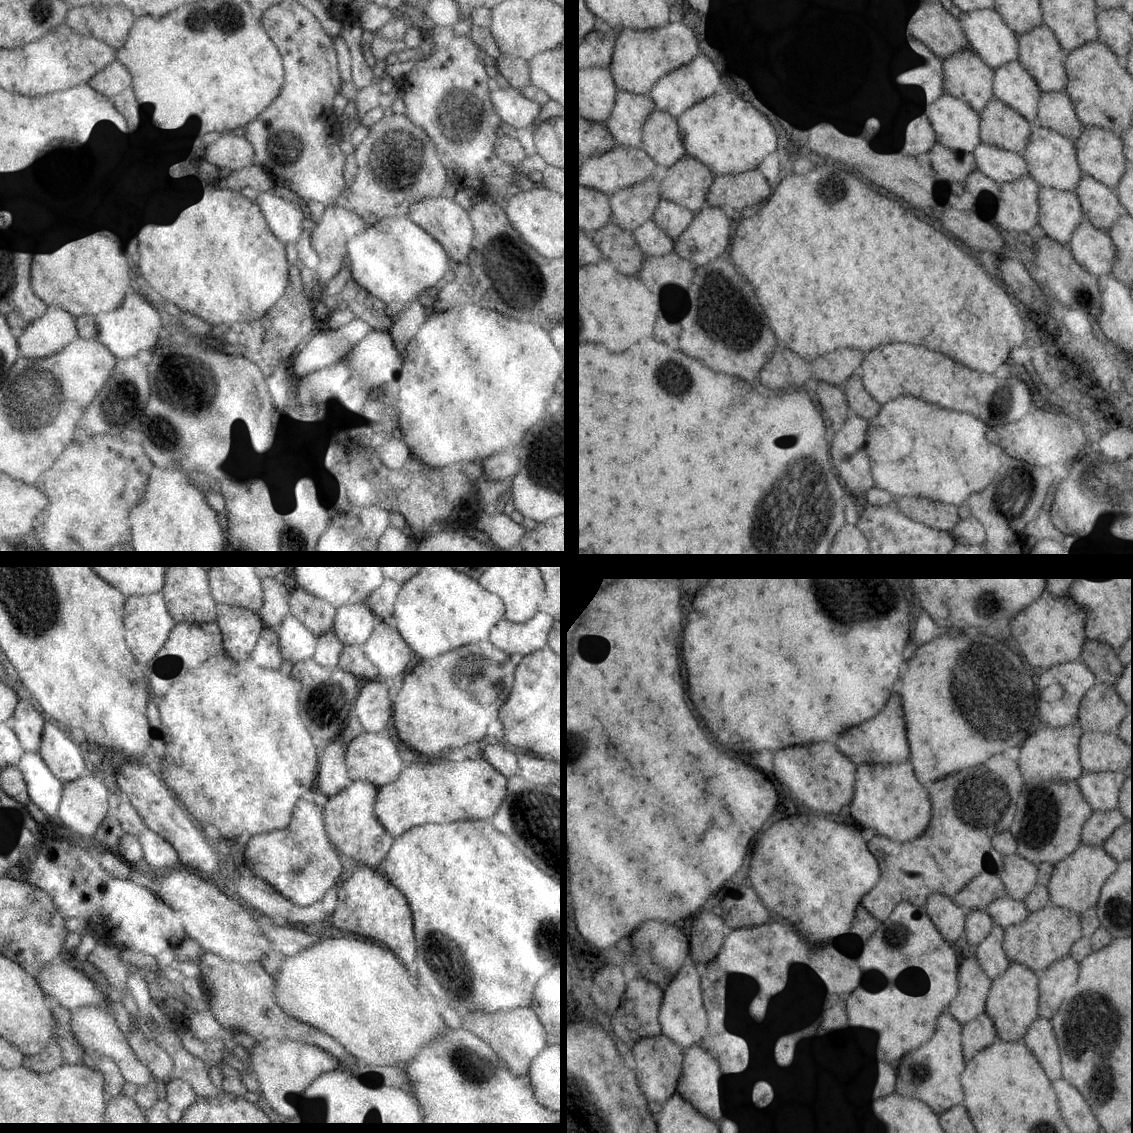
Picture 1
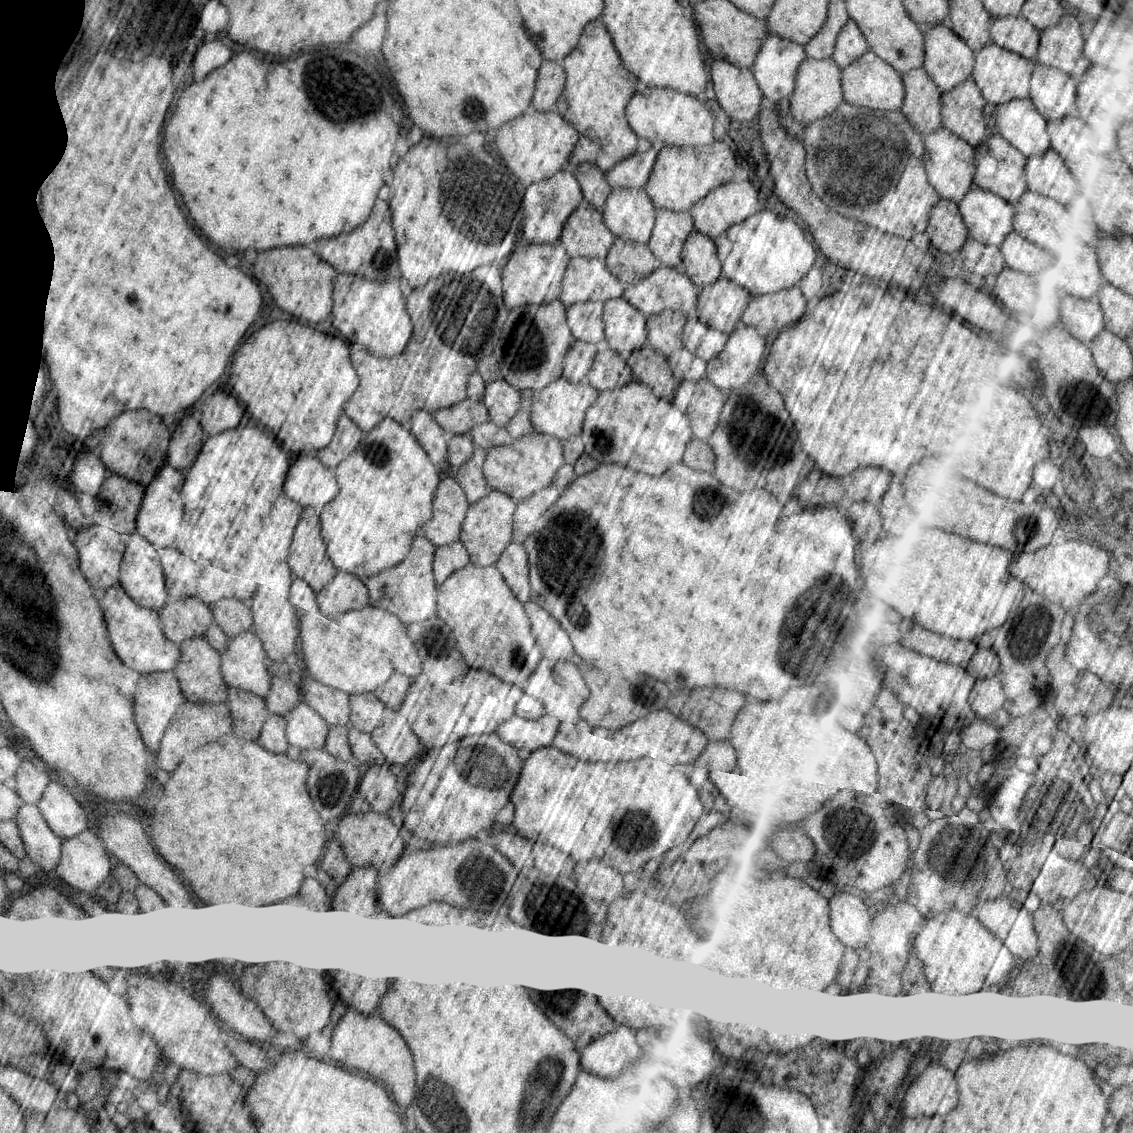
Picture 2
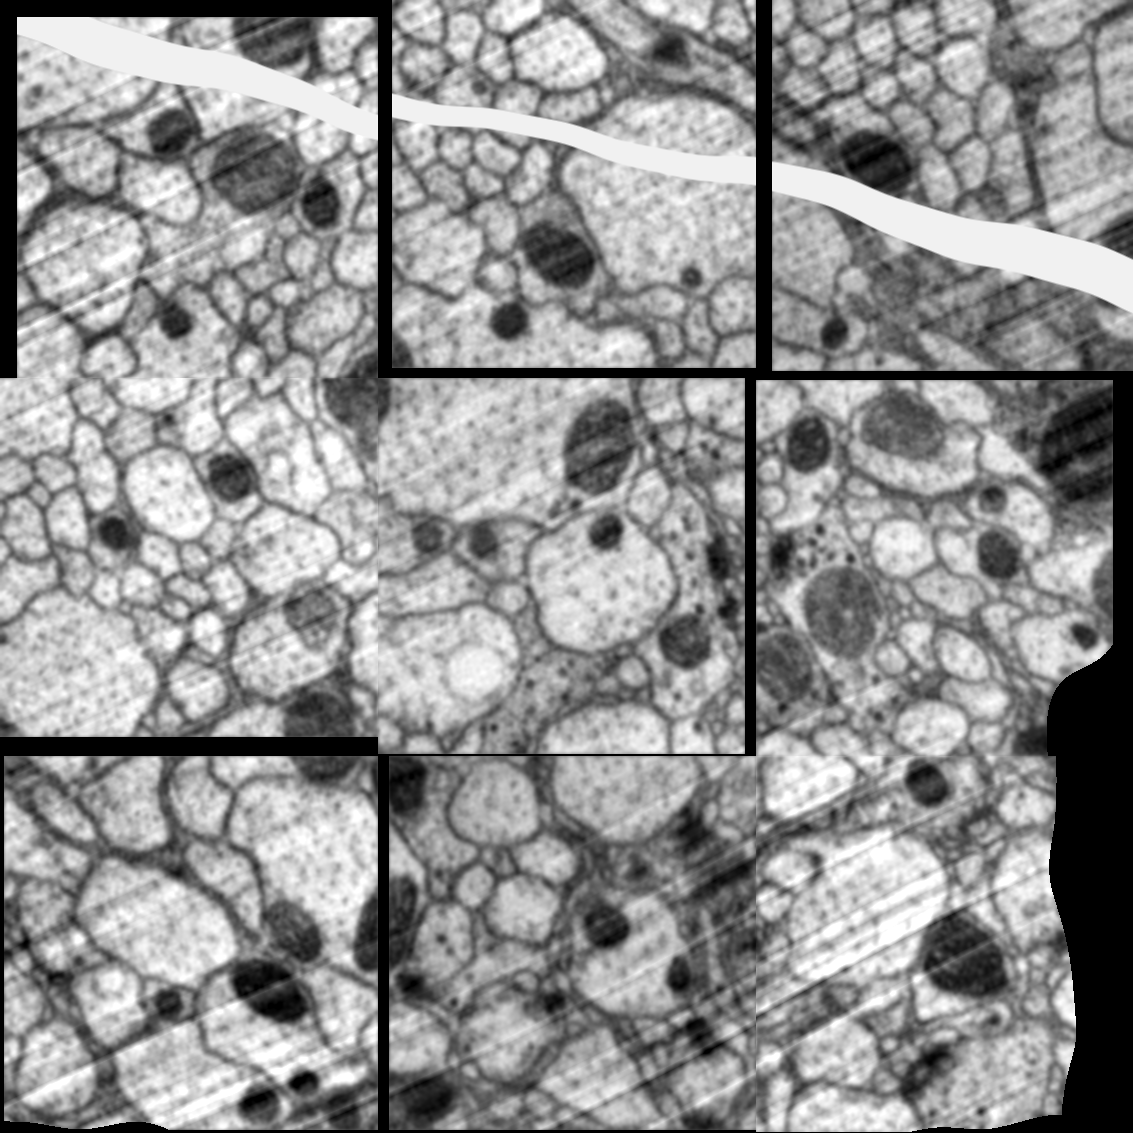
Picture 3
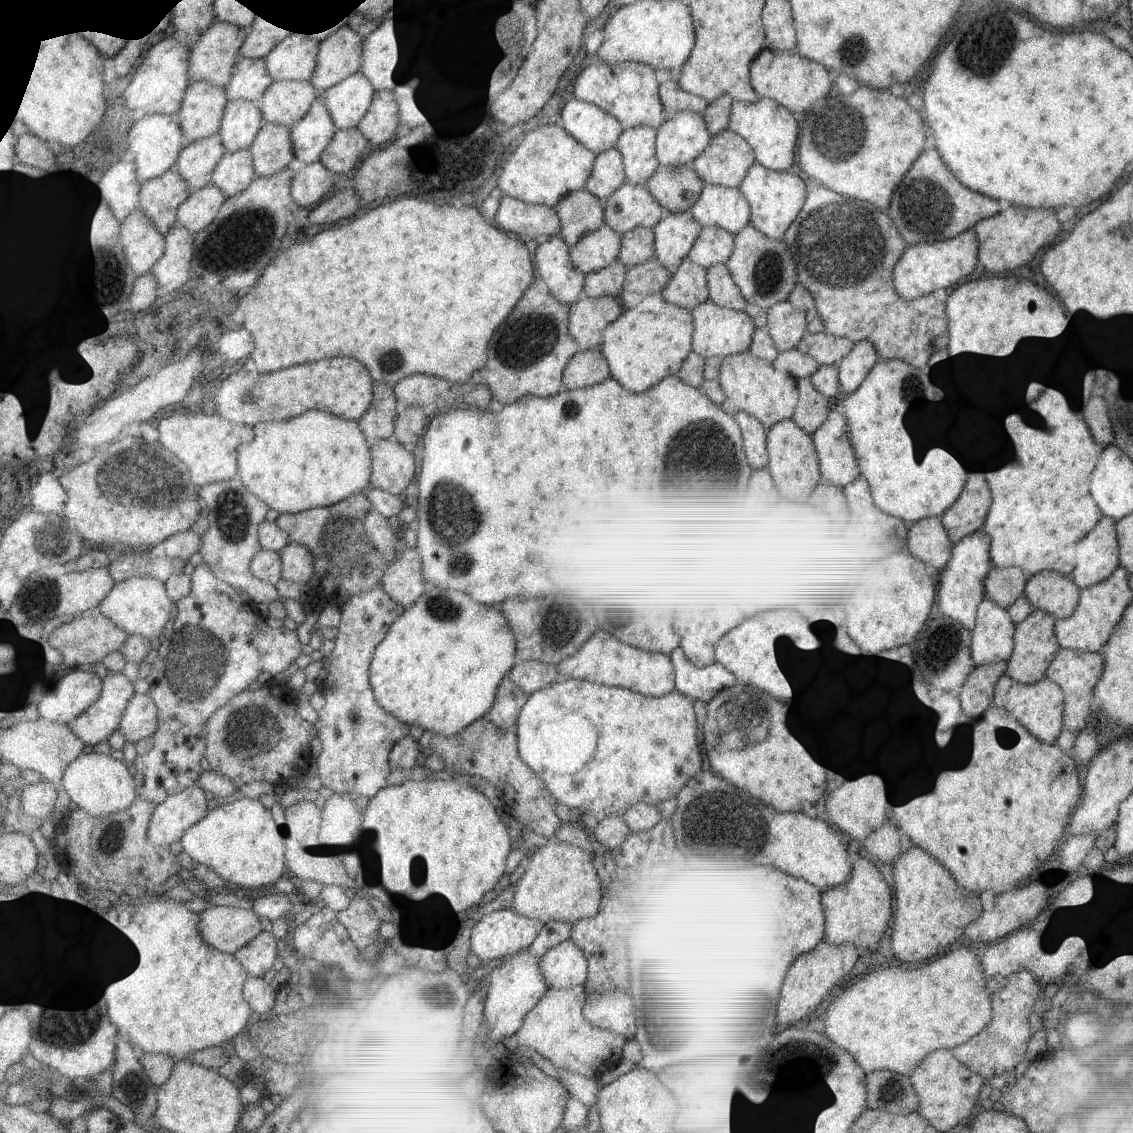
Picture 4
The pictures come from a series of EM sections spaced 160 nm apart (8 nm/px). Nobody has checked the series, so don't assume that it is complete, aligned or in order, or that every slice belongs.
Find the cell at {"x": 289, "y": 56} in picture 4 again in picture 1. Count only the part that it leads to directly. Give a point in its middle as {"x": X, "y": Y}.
{"x": 1012, "y": 85}

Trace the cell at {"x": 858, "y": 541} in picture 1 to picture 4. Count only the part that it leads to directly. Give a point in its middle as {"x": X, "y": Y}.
{"x": 403, "y": 581}

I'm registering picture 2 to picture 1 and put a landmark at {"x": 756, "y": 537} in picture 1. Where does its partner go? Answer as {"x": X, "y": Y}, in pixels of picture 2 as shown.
{"x": 780, "y": 651}

